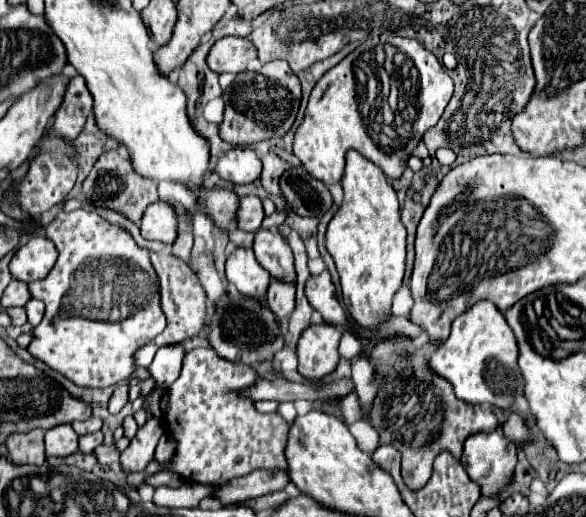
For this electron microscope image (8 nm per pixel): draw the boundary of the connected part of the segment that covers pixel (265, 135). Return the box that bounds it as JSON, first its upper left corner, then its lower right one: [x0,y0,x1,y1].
[219,60,301,144]

